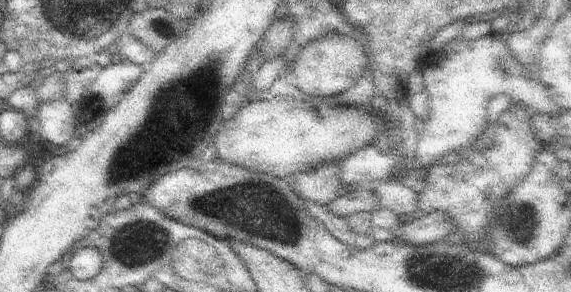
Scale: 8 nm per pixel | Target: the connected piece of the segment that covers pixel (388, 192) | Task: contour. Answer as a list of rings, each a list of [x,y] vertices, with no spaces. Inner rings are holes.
[[[376,181],[370,185],[374,195],[378,195],[378,209],[394,211],[400,219],[412,217],[412,213],[418,213],[418,195],[412,193],[408,187],[404,187],[398,181]]]

